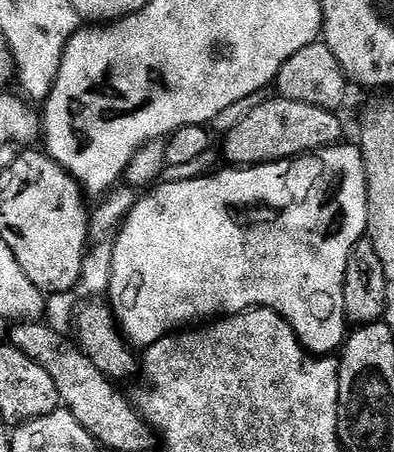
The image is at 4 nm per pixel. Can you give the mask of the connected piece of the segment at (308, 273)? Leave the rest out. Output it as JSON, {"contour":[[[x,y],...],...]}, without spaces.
{"contour":[[[343,146],[318,147],[316,151],[308,151],[296,159],[263,163],[260,167],[231,167],[226,169],[227,171],[219,169],[202,178],[177,181],[176,184],[160,182],[154,189],[146,192],[148,195],[144,199],[143,196],[136,198],[135,207],[128,212],[113,239],[112,277],[109,290],[109,306],[115,312],[115,321],[121,328],[123,338],[132,348],[152,347],[157,340],[164,339],[166,335],[178,332],[196,321],[211,321],[216,317],[230,317],[256,307],[268,307],[281,315],[283,320],[295,330],[295,335],[304,351],[316,357],[334,356],[342,348],[349,334],[349,320],[345,313],[343,292],[345,269],[349,265],[351,250],[367,233],[367,182],[363,155],[359,152],[358,146]]]}

